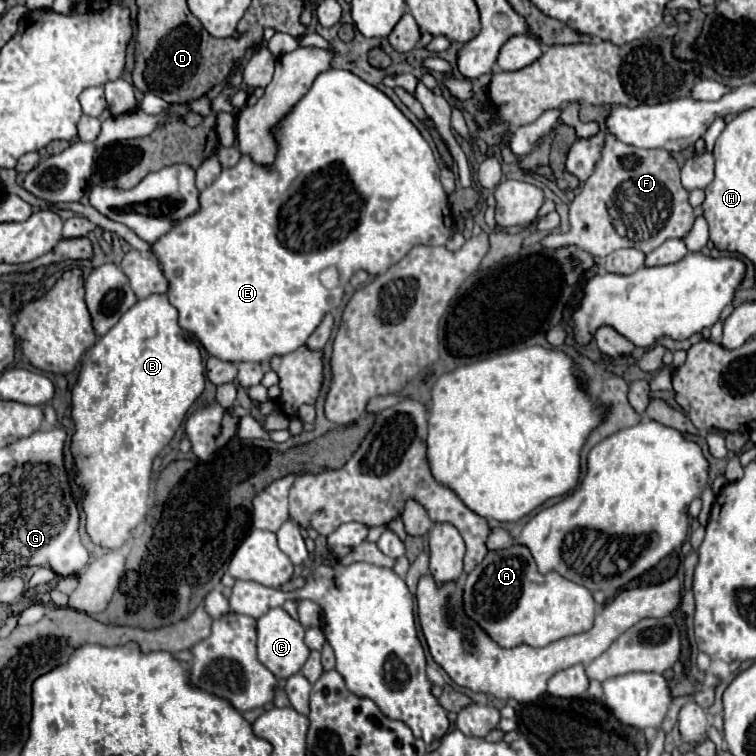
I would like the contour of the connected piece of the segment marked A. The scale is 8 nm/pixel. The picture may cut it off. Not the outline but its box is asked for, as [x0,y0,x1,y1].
[464,544,596,648]

